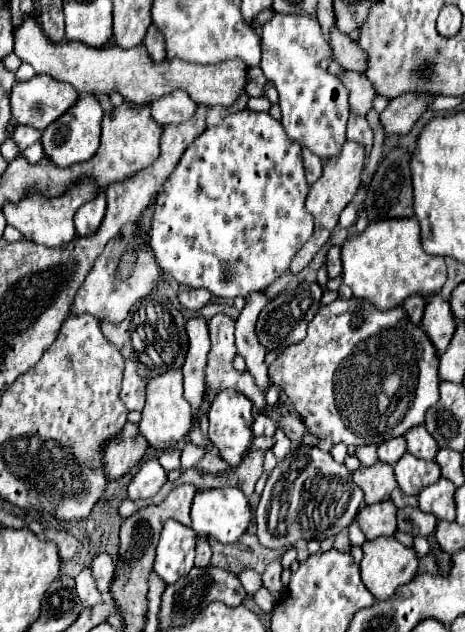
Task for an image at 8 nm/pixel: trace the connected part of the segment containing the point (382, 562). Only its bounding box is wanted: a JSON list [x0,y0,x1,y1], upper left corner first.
[360,536,418,600]

